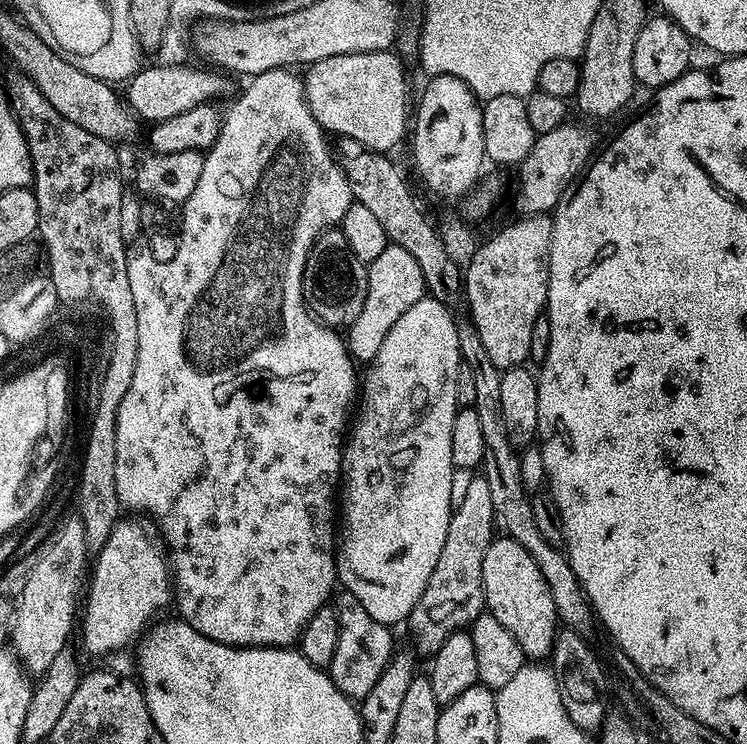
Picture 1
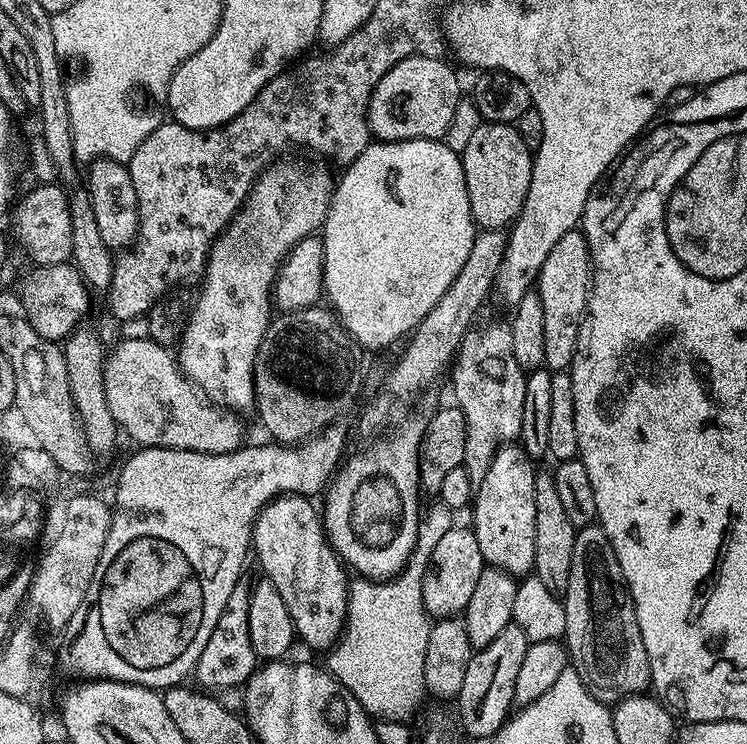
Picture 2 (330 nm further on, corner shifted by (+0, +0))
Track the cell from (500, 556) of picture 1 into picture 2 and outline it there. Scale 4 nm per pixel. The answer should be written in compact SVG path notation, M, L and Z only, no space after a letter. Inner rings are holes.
M513 442L505 444L504 447L497 450L494 458L490 462L490 470L486 470L486 478L482 478L482 482L475 489L474 503L471 505L470 513L472 512L472 521L470 527L474 535L478 538L478 550L482 552L482 558L485 565L493 568L500 568L503 572L509 572L511 576L523 578L532 572L534 566L534 482L536 481L537 469L532 468L533 461L522 451L519 443Z

